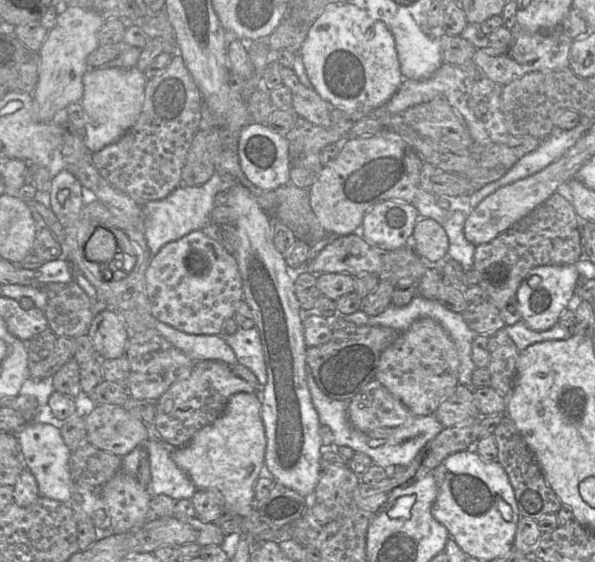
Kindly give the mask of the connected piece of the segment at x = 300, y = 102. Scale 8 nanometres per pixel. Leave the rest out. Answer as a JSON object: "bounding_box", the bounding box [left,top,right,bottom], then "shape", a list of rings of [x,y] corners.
{"bounding_box":[280,67,334,127],"shape":[[[280,67],[280,74],[282,84],[291,91],[292,107],[298,116],[314,125],[331,127],[331,112],[334,107],[312,87],[304,86],[291,67]]]}

